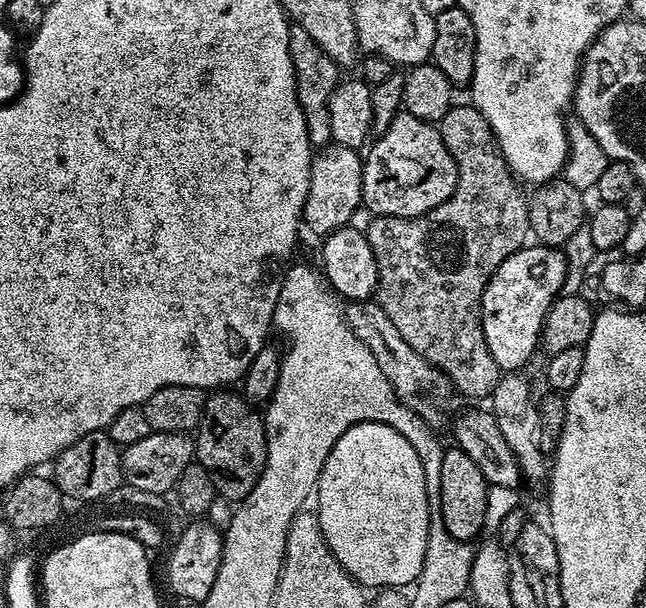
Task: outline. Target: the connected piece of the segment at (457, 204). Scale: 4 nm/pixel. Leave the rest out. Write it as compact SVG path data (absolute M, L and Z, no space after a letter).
M457 103L438 122L442 142L456 163L456 189L446 202L434 206L421 216L398 218L397 216L372 216L366 235L370 250L374 250L374 262L378 266L378 282L374 293L375 303L386 310L386 318L398 326L398 334L426 358L426 362L438 369L463 396L491 397L495 384L502 375L490 346L486 346L486 334L480 321L482 294L488 280L529 239L528 202L526 192L518 183L500 148L496 136L490 130L486 118L471 103Z

